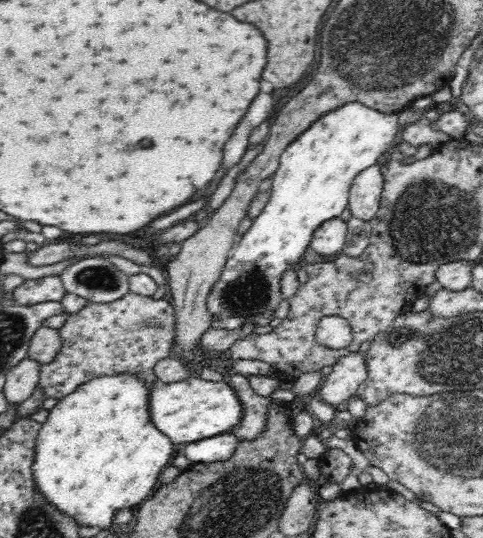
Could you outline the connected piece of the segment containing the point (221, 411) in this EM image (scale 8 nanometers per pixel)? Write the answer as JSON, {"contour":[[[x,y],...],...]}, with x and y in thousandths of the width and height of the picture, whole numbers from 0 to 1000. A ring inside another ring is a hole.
{"contour":[[[393,699],[379,708],[319,714],[308,719],[306,766],[315,788],[360,823],[393,823],[482,801],[501,779],[501,751],[480,717]]]}

